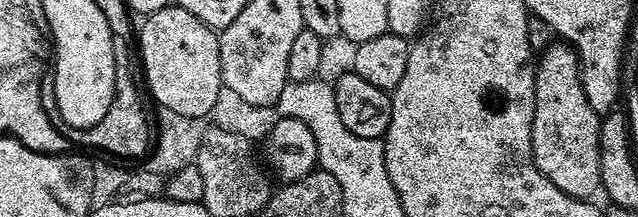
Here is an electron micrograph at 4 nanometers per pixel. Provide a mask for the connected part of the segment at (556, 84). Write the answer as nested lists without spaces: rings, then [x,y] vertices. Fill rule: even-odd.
[[[563,41],[539,52],[534,67],[536,92],[532,94],[532,160],[562,193],[575,199],[593,198],[600,185],[600,120],[580,84],[580,62]]]

